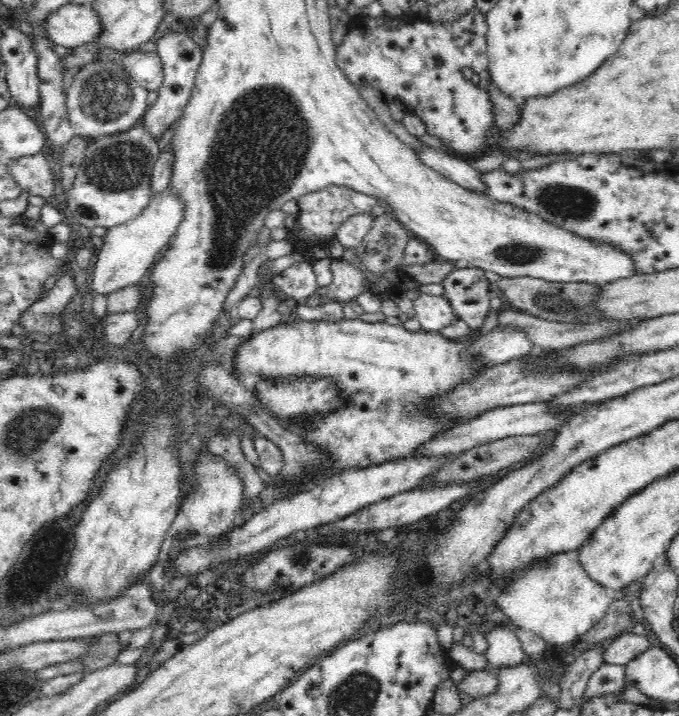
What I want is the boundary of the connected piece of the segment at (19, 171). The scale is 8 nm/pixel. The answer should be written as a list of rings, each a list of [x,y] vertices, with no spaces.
[[[42,152],[14,159],[11,163],[9,164],[10,175],[21,189],[27,190],[30,195],[55,200],[54,174]]]

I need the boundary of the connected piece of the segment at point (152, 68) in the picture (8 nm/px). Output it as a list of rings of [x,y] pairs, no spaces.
[[[157,51],[129,53],[121,61],[131,80],[150,92],[158,92],[164,80],[163,64]]]

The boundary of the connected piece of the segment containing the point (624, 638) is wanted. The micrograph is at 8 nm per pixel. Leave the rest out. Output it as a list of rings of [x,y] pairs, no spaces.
[[[630,631],[622,633],[604,652],[604,663],[611,665],[628,665],[637,655],[649,650],[651,644],[646,636],[638,636]]]

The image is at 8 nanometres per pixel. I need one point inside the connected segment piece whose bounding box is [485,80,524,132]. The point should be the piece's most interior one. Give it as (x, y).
(508, 112)

